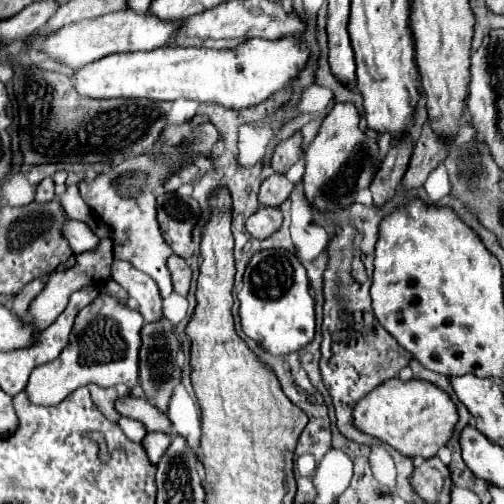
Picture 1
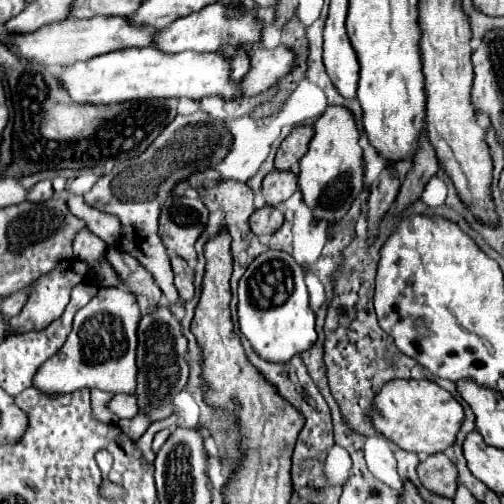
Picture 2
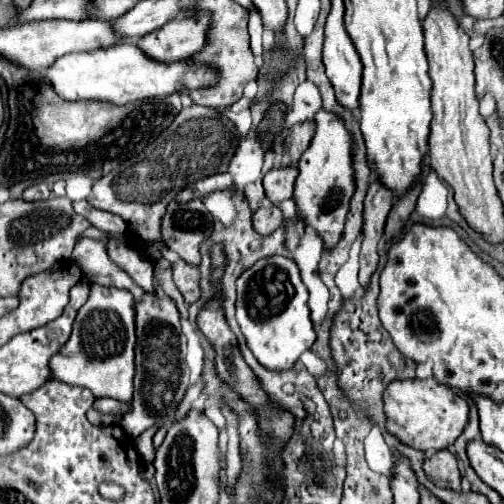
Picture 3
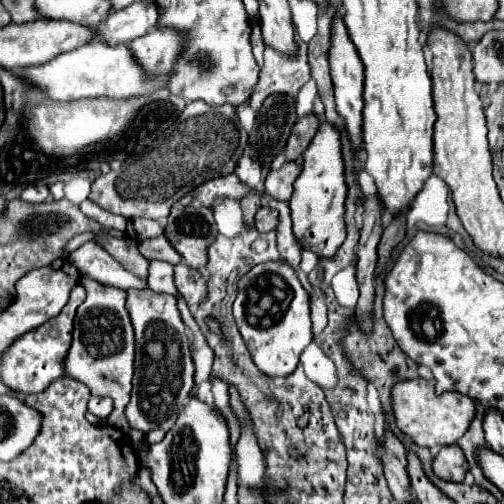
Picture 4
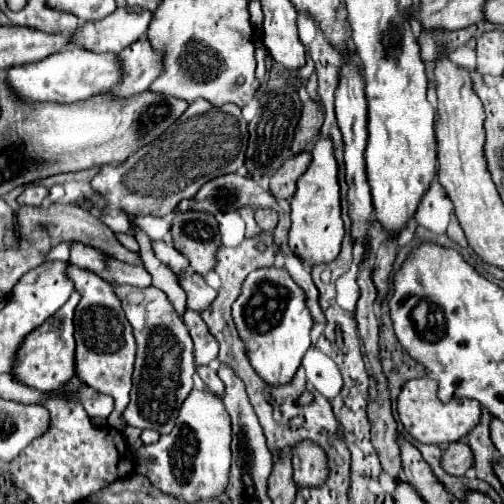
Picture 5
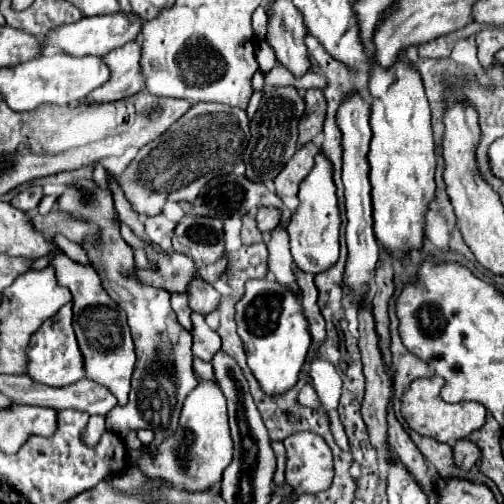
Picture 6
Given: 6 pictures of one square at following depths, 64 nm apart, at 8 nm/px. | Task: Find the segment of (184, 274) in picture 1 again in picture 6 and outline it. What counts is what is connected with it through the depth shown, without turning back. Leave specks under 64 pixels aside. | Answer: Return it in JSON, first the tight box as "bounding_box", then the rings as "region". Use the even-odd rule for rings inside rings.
{"bounding_box":[186,278,220,314],"region":[[[192,278],[188,288],[186,288],[186,294],[188,294],[188,302],[190,302],[190,308],[194,312],[200,312],[200,314],[210,314],[218,302],[220,302],[220,294],[208,284],[204,282],[202,278]]]}

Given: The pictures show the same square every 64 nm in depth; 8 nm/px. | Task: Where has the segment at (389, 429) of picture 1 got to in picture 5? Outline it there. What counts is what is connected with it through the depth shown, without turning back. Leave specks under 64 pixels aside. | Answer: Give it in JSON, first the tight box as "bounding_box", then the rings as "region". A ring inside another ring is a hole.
{"bounding_box":[398,378,480,444],"region":[[[416,378],[400,388],[398,396],[398,418],[404,424],[406,432],[422,444],[446,444],[458,442],[464,438],[480,420],[480,404],[476,400],[460,400],[452,398],[442,402],[438,396],[438,384],[434,378]]]}

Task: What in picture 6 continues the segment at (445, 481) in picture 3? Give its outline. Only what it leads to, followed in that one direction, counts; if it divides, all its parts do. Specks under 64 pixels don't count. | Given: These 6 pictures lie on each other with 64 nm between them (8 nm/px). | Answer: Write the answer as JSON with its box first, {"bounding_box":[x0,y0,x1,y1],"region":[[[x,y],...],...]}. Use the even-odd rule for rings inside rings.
{"bounding_box":[452,438,480,470],"region":[[[468,438],[458,440],[458,442],[452,446],[452,450],[454,450],[454,462],[456,462],[456,466],[460,466],[462,470],[470,470],[470,468],[478,462],[478,458],[480,458],[478,446],[474,446]]]}

